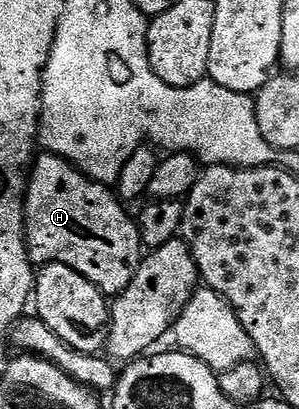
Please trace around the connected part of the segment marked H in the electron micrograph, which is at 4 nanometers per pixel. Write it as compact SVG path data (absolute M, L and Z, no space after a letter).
M40 154L29 172L27 198L23 200L23 224L27 230L27 252L31 255L32 264L60 263L72 267L81 273L81 277L97 285L104 295L119 295L133 281L145 254L138 222L126 210L130 211L108 184L84 175L74 163L65 161L60 155Z

